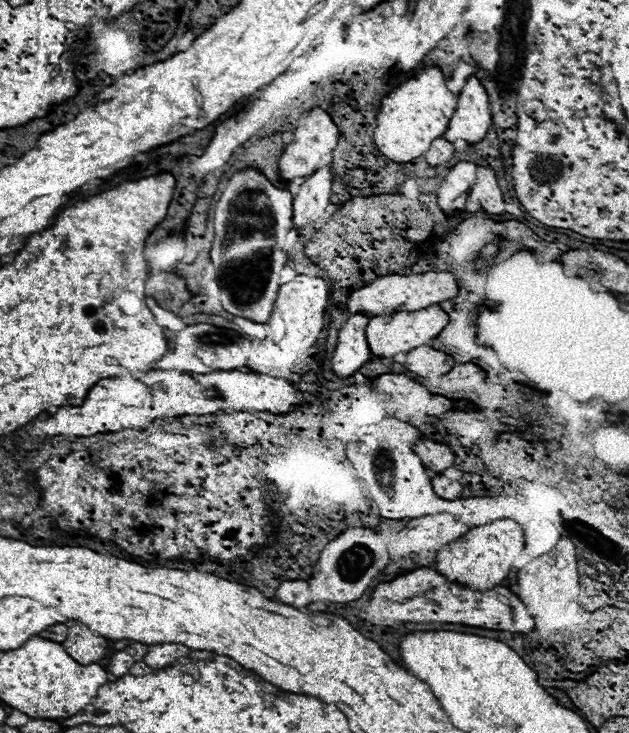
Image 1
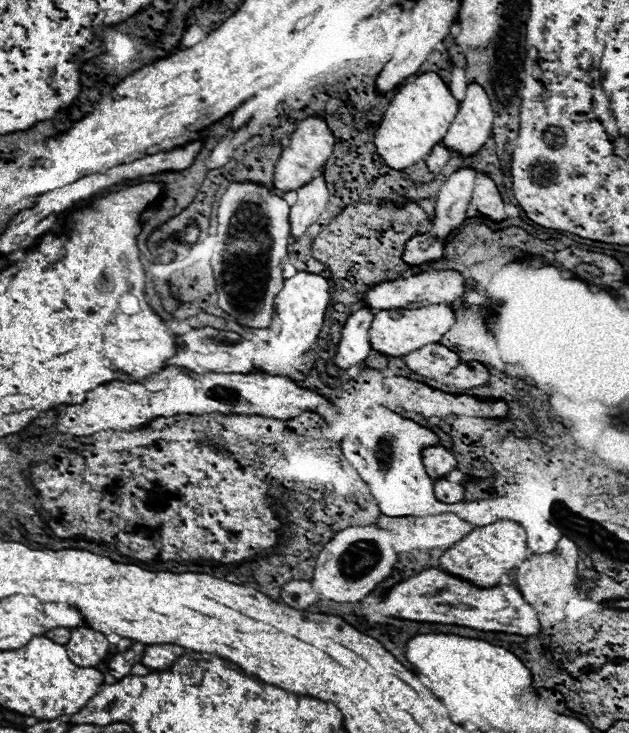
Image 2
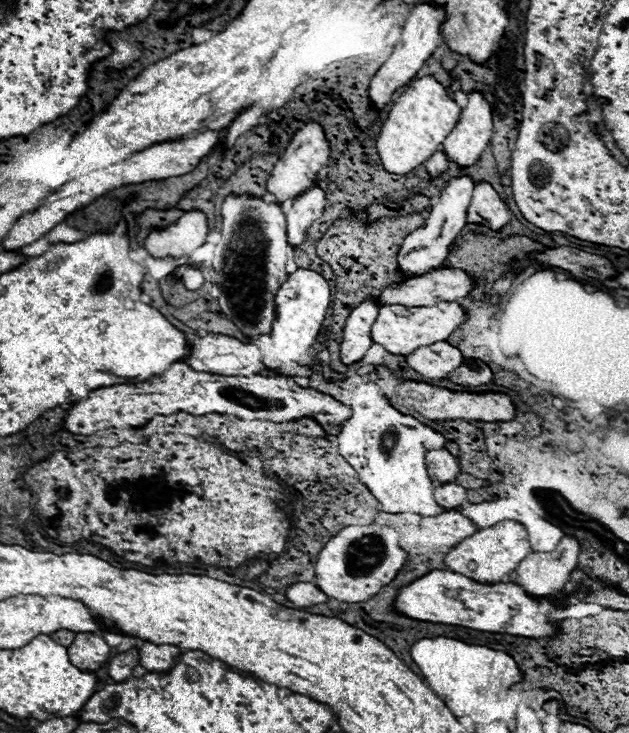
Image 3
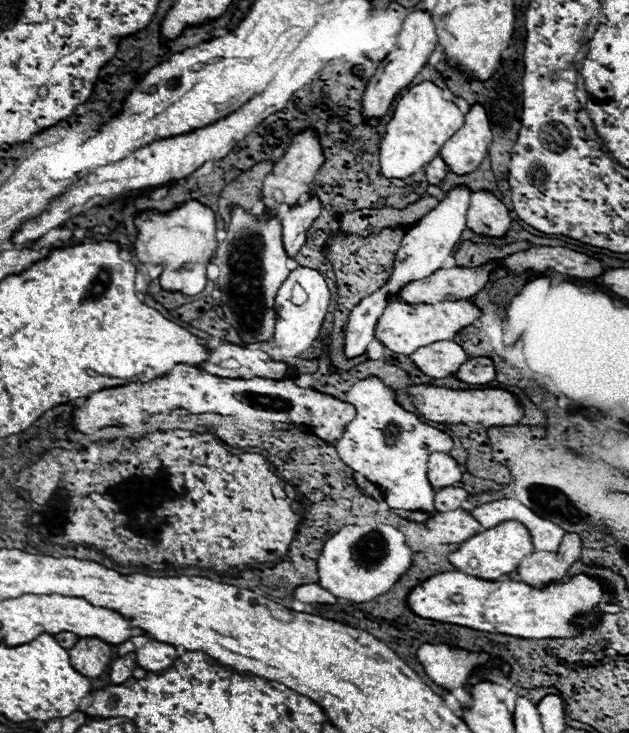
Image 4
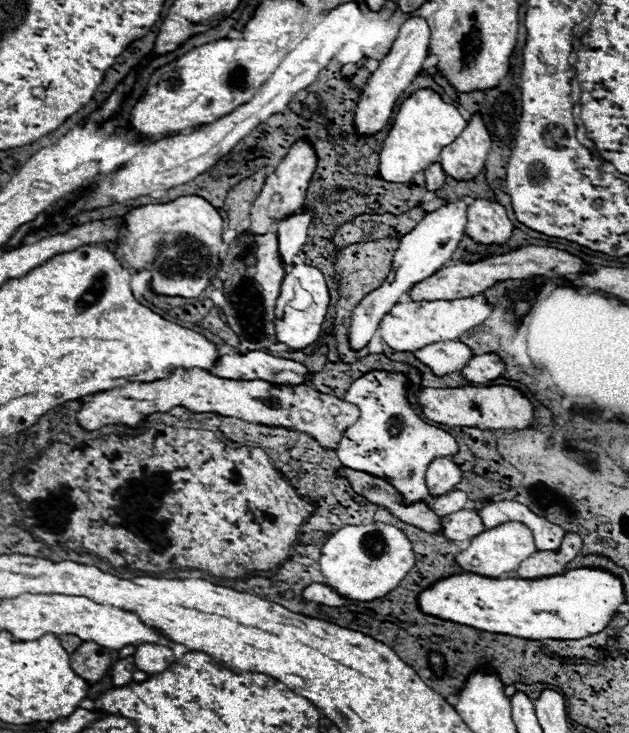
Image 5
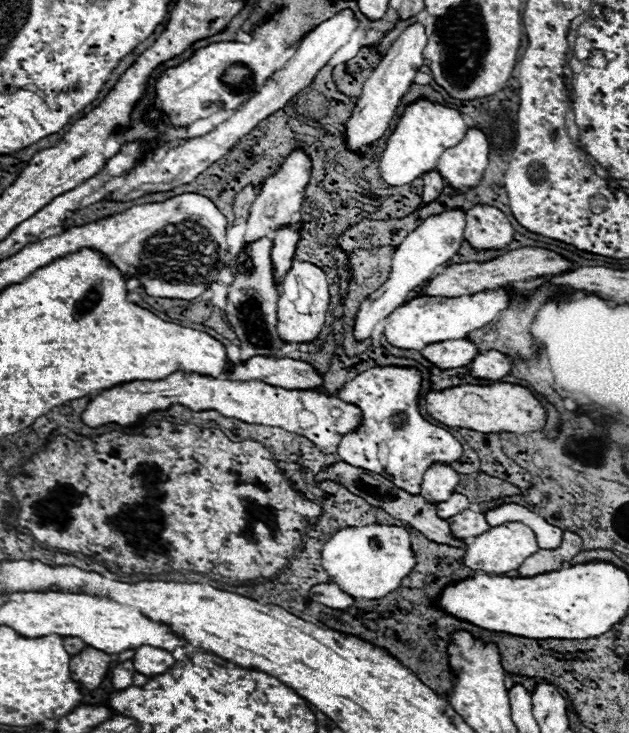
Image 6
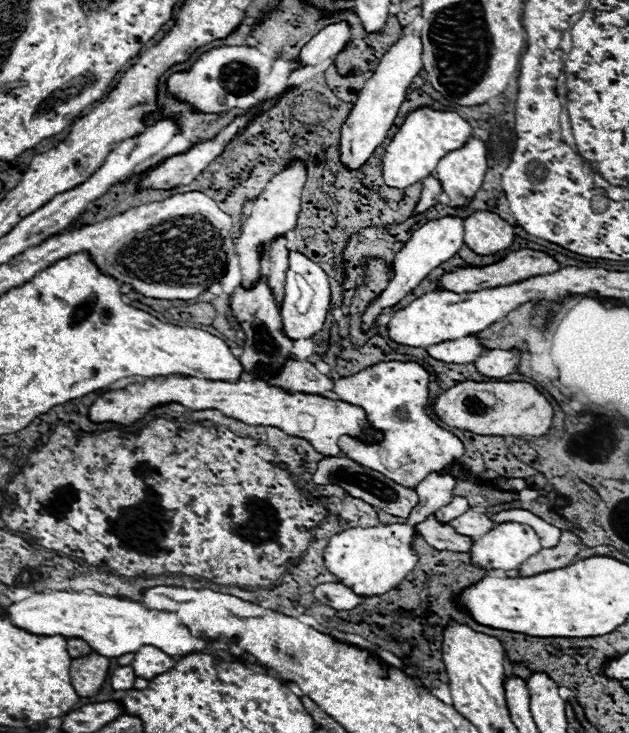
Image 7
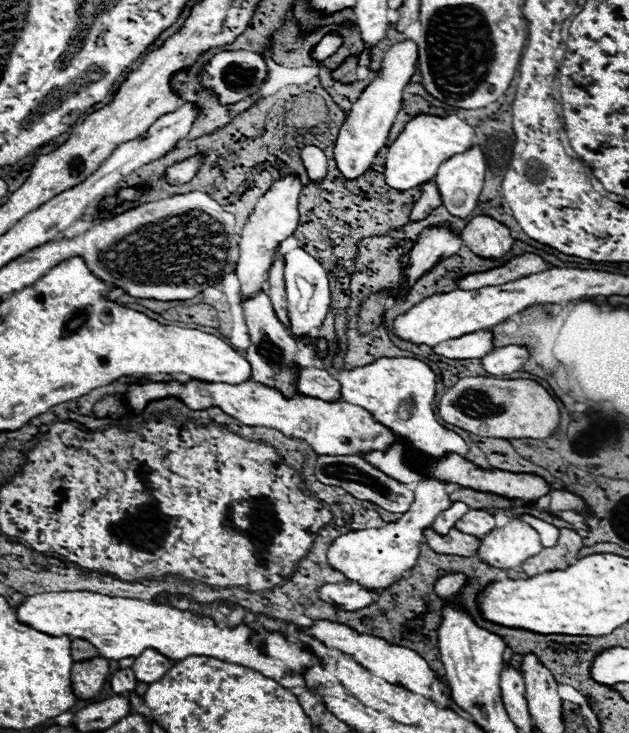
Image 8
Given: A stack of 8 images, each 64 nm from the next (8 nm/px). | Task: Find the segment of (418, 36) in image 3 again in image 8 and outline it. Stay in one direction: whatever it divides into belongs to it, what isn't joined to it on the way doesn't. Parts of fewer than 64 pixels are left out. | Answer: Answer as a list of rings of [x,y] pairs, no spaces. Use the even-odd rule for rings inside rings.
[[[402,40],[398,44],[394,44],[382,60],[380,72],[378,76],[362,90],[360,98],[354,102],[354,106],[350,108],[346,122],[340,128],[336,146],[334,146],[334,158],[336,158],[336,166],[340,168],[340,172],[344,174],[346,180],[358,178],[360,174],[364,174],[372,160],[376,158],[378,150],[386,144],[390,126],[396,120],[396,114],[402,106],[402,92],[404,86],[410,82],[412,74],[416,72],[416,62],[418,62],[418,46],[414,40]]]

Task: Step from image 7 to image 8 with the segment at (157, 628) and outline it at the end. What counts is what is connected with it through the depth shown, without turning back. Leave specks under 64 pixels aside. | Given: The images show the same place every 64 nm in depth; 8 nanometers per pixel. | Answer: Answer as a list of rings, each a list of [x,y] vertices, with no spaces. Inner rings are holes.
[[[48,592],[24,598],[24,602],[18,604],[14,610],[18,622],[52,636],[84,638],[92,642],[96,650],[100,650],[100,656],[108,660],[122,660],[128,656],[136,658],[146,648],[154,648],[160,654],[166,654],[166,658],[170,660],[184,660],[186,656],[210,656],[222,662],[242,664],[268,678],[274,678],[282,686],[296,688],[306,686],[306,682],[300,674],[294,674],[294,670],[308,666],[314,658],[310,650],[284,640],[284,636],[276,632],[264,638],[268,652],[268,656],[264,656],[250,644],[252,630],[248,626],[218,630],[210,618],[202,618],[200,622],[196,622],[190,612],[134,598],[112,598],[100,596],[96,592]]]

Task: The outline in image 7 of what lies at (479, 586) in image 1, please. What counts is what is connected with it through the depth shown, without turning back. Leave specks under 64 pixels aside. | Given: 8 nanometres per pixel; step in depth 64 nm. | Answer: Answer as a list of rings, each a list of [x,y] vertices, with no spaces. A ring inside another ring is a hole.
[[[504,522],[472,544],[470,564],[486,570],[518,570],[532,554],[540,552],[538,534],[518,522]]]

